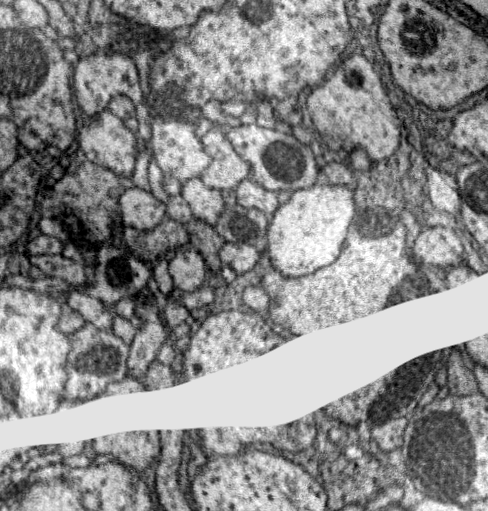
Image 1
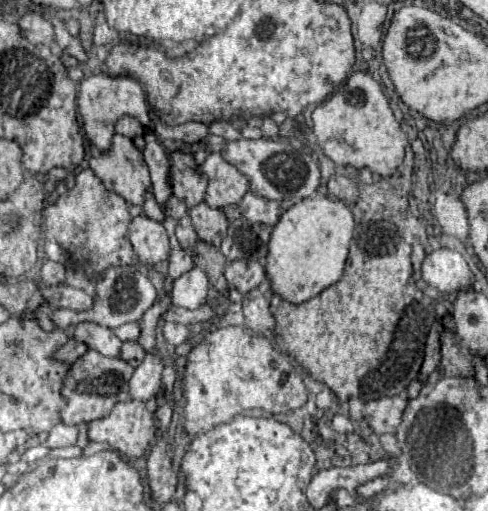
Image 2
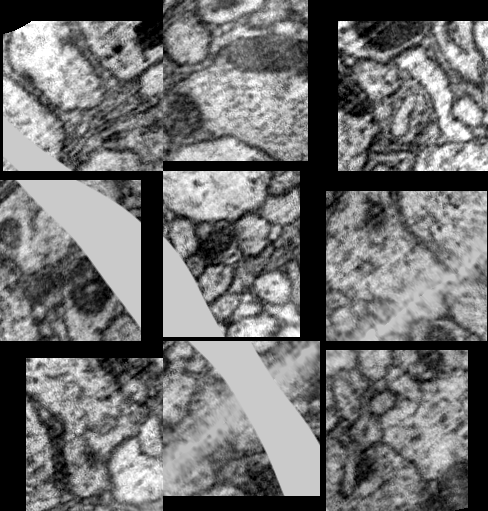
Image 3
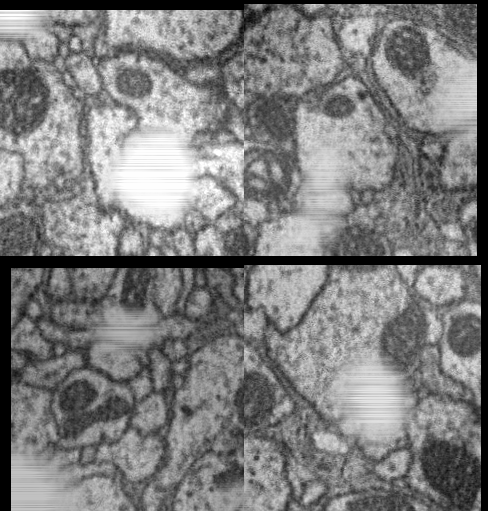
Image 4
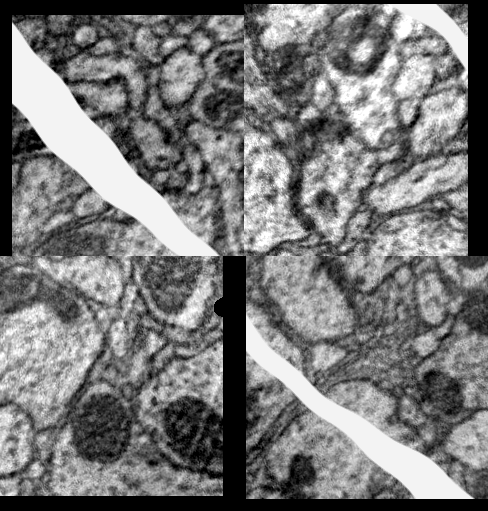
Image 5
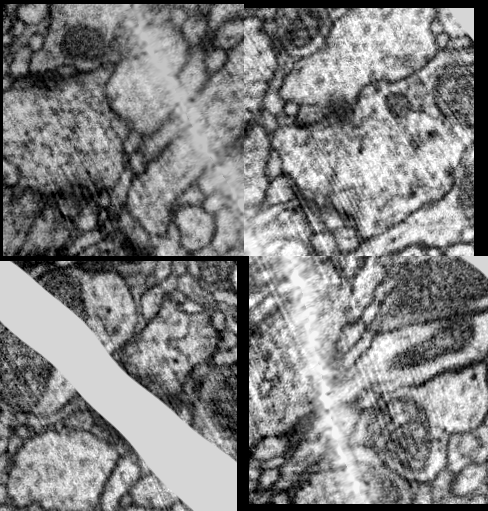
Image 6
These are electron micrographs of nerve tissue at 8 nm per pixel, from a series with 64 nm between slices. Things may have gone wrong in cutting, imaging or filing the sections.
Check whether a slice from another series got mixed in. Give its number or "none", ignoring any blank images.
6

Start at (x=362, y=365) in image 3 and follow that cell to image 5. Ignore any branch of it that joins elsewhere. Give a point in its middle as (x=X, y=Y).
(x=181, y=73)

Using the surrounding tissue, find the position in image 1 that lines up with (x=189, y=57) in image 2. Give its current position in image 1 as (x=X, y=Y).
(x=185, y=44)

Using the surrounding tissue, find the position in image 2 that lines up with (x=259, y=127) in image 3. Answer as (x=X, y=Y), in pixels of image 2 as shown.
(x=338, y=304)

